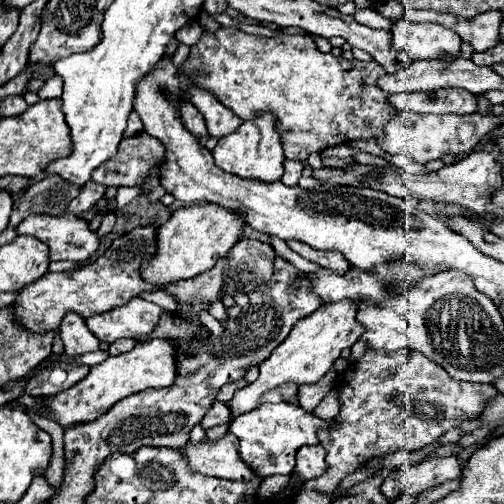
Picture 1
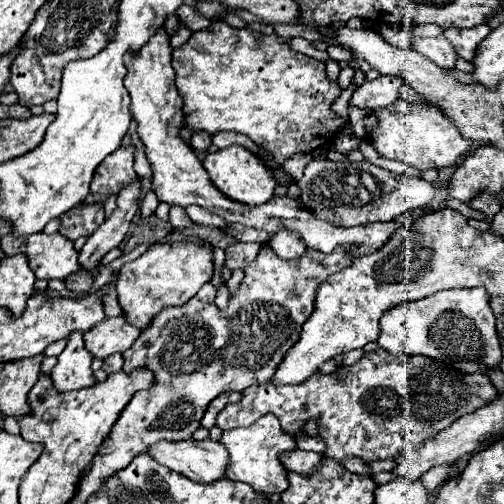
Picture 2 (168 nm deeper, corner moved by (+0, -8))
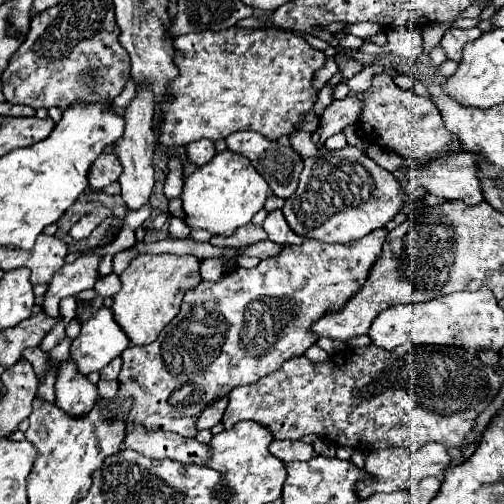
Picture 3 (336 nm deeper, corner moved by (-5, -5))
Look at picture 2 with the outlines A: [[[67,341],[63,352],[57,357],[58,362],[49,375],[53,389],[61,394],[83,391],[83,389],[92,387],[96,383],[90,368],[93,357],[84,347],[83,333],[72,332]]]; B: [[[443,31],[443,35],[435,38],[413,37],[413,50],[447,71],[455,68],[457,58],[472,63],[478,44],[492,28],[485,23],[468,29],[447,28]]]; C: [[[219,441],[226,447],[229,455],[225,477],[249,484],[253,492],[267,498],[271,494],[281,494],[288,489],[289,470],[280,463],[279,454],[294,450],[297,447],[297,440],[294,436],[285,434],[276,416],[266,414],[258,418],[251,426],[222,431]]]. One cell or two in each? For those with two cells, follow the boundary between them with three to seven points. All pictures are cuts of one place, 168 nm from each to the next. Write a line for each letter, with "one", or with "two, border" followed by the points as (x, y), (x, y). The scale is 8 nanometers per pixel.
A: one
B: two, border (443, 35), (451, 46), (458, 57)
C: one

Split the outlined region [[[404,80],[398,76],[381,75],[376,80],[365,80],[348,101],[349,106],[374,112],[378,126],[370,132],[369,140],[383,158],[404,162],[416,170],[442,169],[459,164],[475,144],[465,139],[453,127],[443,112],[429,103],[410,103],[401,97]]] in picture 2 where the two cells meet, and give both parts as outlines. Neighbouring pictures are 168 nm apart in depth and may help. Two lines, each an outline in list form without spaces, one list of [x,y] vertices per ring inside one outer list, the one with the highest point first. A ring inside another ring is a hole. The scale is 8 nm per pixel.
[[[381,75],[376,80],[365,80],[358,86],[348,101],[349,106],[375,111],[394,104],[401,98],[404,80],[398,76]]]
[[[401,97],[394,104],[373,112],[378,119],[378,126],[370,132],[368,139],[378,155],[404,162],[420,172],[459,164],[475,146],[473,141],[460,135],[441,110],[427,102],[410,103]]]

